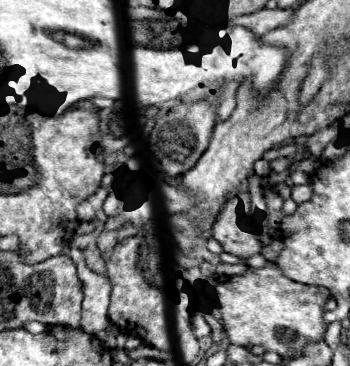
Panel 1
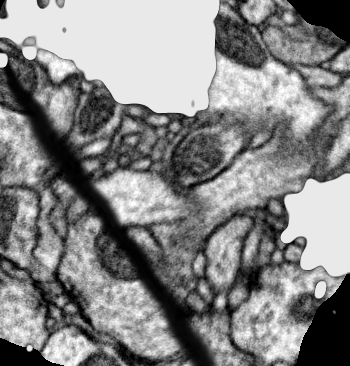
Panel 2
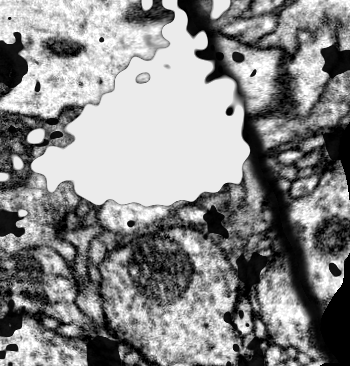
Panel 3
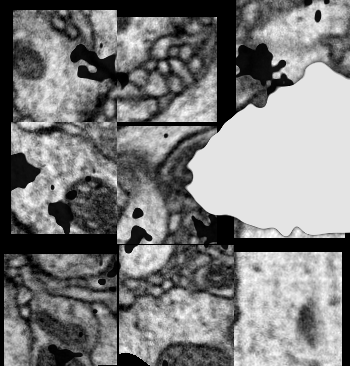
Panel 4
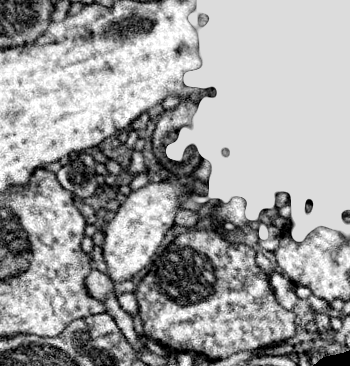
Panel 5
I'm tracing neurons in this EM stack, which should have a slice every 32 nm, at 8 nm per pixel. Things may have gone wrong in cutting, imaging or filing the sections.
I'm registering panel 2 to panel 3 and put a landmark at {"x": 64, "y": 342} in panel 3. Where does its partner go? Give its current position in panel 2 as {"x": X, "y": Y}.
{"x": 14, "y": 284}

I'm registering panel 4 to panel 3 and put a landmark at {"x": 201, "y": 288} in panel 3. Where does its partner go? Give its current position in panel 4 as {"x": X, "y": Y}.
{"x": 70, "y": 169}

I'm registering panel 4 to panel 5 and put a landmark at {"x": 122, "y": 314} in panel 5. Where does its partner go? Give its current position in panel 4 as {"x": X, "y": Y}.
{"x": 84, "y": 291}

